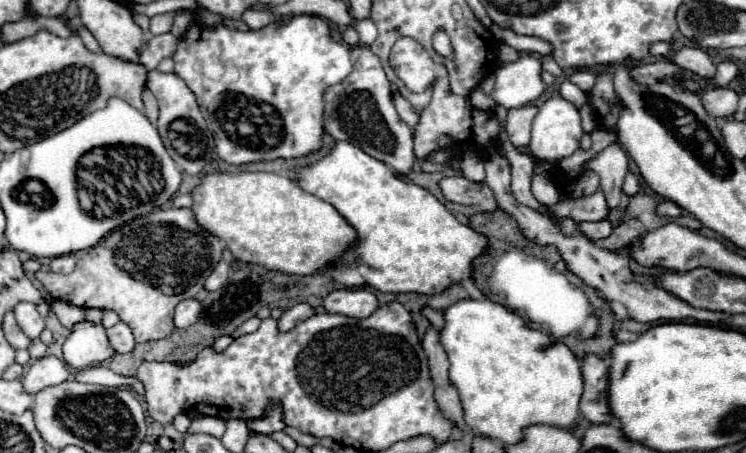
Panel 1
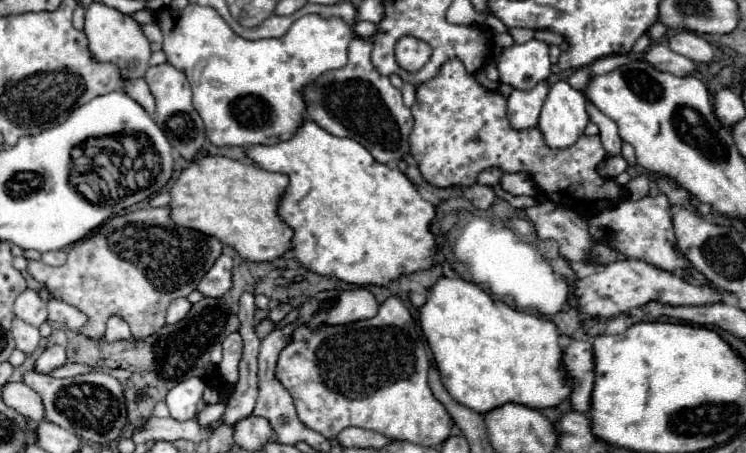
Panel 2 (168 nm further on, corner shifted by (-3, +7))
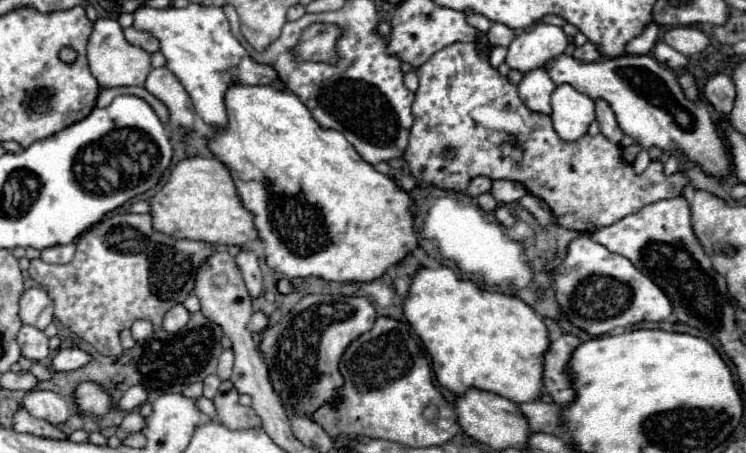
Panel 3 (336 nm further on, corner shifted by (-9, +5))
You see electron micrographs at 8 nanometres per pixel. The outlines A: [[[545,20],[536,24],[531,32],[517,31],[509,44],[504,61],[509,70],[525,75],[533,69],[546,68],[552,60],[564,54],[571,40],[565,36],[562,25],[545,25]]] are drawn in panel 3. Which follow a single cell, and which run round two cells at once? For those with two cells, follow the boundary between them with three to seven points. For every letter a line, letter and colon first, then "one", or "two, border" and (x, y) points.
A: one

